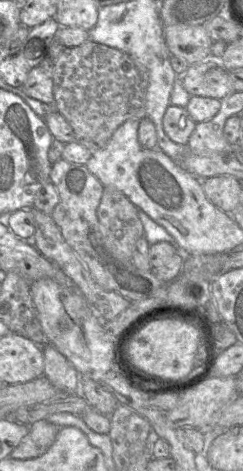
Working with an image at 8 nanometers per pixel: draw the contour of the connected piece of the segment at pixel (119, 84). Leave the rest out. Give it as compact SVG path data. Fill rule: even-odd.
M91 39L80 46L65 48L55 61L52 80L53 108L51 109L55 109L66 119L74 131L75 141L86 147L92 154L105 147L115 130L124 122L147 117L147 69L118 49L99 44Z

